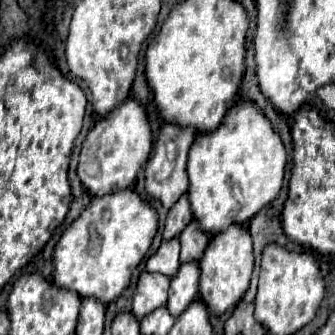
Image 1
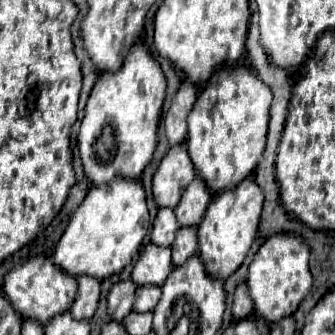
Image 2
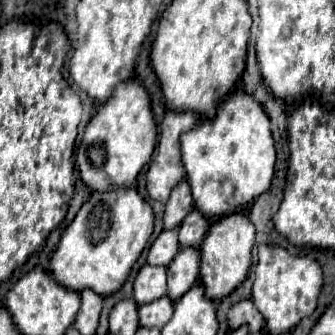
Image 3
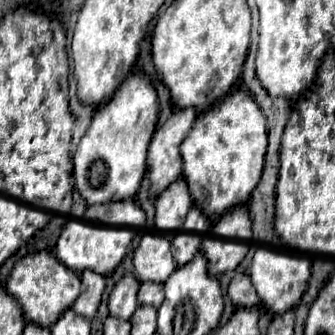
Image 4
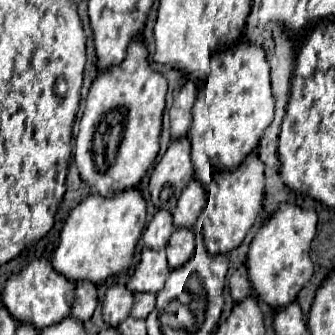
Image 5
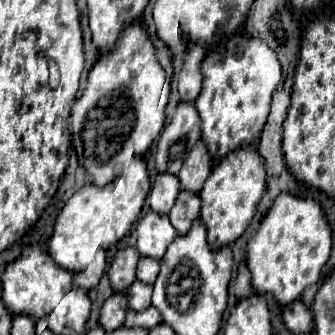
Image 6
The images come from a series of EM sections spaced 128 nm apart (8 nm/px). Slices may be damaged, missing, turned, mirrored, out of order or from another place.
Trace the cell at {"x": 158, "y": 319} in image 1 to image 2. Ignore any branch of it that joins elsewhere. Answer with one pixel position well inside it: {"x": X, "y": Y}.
{"x": 146, "y": 297}

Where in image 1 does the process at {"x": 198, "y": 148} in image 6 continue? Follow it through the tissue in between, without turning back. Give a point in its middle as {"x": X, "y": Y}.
{"x": 194, "y": 241}

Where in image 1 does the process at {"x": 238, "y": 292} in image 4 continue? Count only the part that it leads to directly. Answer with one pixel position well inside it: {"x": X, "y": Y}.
{"x": 243, "y": 323}

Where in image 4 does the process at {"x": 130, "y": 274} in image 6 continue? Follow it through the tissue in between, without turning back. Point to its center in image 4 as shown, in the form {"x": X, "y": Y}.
{"x": 123, "y": 301}

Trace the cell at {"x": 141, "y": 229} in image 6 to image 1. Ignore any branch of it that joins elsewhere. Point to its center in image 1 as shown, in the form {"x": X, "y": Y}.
{"x": 152, "y": 293}

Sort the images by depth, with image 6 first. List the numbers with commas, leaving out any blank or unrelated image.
6, 5, 2, 4, 3, 1

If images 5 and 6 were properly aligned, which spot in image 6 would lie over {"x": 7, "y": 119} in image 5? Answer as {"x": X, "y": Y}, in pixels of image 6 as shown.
{"x": 4, "y": 117}

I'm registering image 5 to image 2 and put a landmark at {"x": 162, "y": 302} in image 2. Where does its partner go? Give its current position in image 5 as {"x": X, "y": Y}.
{"x": 160, "y": 315}

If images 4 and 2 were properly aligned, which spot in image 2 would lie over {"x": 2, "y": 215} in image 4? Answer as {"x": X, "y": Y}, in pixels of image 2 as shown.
{"x": 0, "y": 227}

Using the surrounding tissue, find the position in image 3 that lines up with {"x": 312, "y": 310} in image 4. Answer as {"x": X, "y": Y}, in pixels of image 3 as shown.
{"x": 309, "y": 326}

